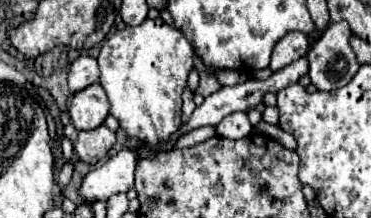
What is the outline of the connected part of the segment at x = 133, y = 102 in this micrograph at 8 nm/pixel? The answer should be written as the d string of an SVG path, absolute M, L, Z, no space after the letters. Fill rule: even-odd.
M161 18L145 20L139 26L127 26L125 30L109 36L97 56L99 62L99 84L103 86L111 114L119 120L121 128L137 140L155 142L155 138L167 138L167 134L175 132L175 126L181 122L181 92L187 84L187 74L193 68L193 48L189 40L173 26L165 24Z

